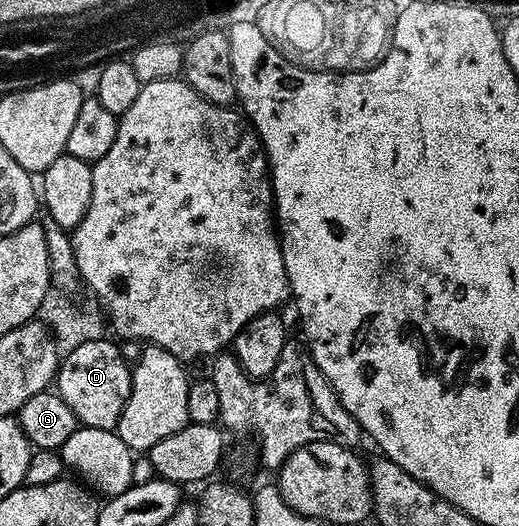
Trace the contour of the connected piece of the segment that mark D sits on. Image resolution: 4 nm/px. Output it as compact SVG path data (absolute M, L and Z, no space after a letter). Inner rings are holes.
M94 337L84 339L75 349L63 355L57 369L55 390L63 397L63 401L67 401L67 405L71 405L71 413L75 413L77 422L82 427L114 430L123 413L123 405L127 405L127 397L131 393L133 372L130 360L125 360L124 353L116 347L118 344L112 338L109 339L94 339Z

